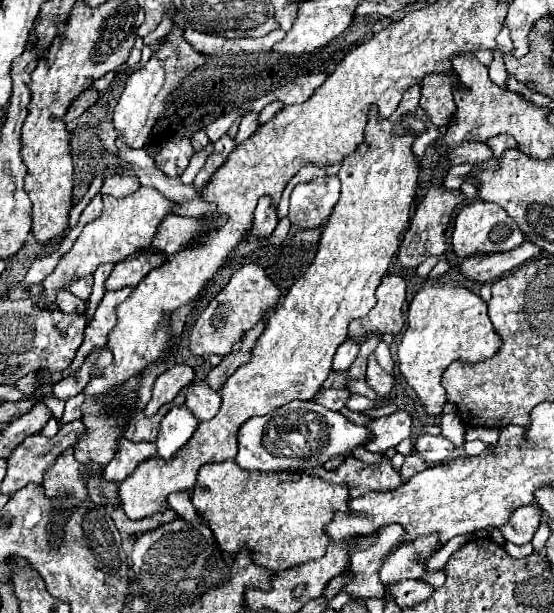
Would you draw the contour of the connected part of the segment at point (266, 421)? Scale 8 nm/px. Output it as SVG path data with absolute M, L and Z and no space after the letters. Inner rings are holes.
M294 400L272 414L256 416L244 422L238 432L236 462L244 470L304 470L310 466L322 466L334 454L348 456L352 448L362 446L368 438L372 438L368 428L352 424L340 412L326 410L314 402Z

